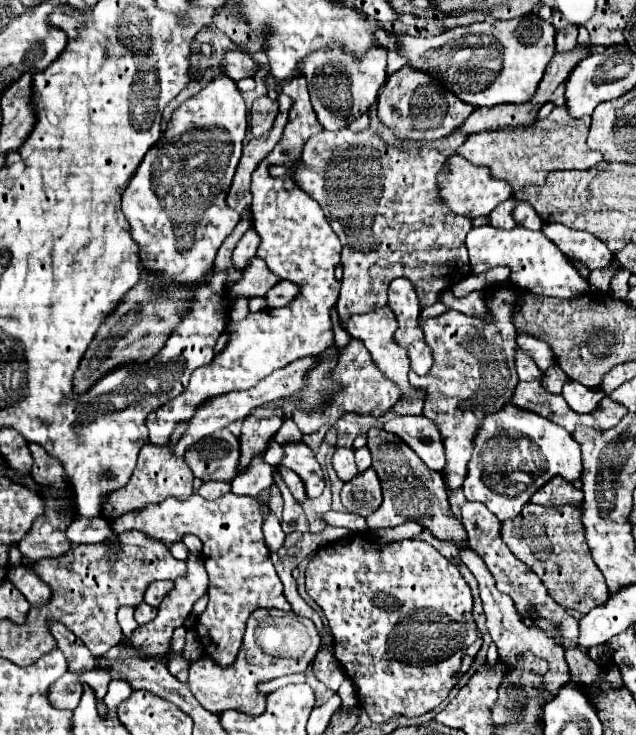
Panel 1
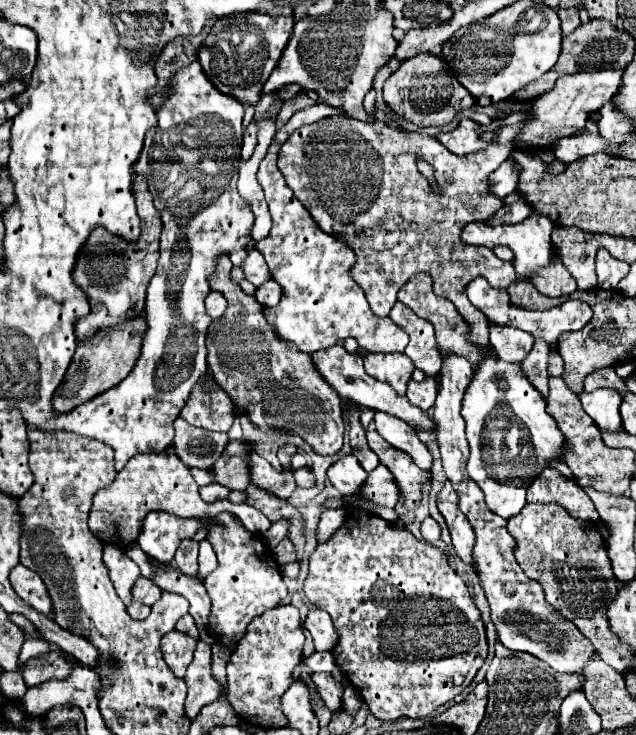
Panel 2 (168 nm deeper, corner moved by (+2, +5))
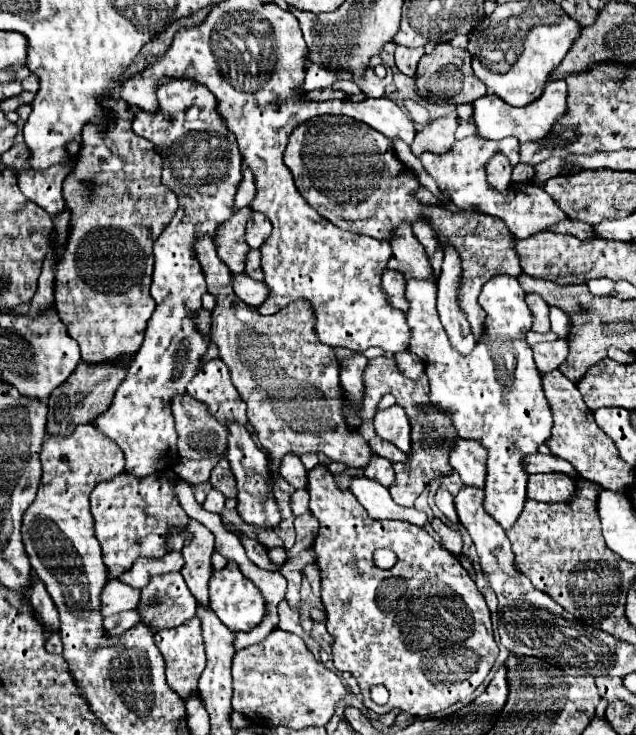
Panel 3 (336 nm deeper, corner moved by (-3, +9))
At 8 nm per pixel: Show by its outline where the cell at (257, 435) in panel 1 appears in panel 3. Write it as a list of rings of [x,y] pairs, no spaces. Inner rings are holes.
[[[221,460],[221,464],[217,464],[217,468],[213,468],[209,484],[219,490],[225,498],[235,498],[237,496],[237,488],[235,488],[235,478],[231,474],[229,462]]]

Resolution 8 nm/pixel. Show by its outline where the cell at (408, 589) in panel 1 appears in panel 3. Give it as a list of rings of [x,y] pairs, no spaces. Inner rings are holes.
[[[325,464],[309,472],[307,490],[311,496],[311,514],[319,520],[319,534],[313,548],[321,570],[321,600],[327,612],[327,632],[335,640],[331,644],[333,664],[341,672],[351,672],[357,680],[365,708],[375,714],[387,714],[399,708],[425,718],[467,698],[477,684],[483,682],[483,674],[489,674],[499,648],[493,640],[485,598],[459,558],[441,548],[441,544],[419,526],[401,520],[369,518],[352,492],[337,486],[335,476]],[[377,548],[391,548],[397,554],[399,560],[391,570],[379,570],[373,564],[373,552]],[[377,684],[389,690],[389,702],[385,706],[377,706],[369,696],[371,686]]]

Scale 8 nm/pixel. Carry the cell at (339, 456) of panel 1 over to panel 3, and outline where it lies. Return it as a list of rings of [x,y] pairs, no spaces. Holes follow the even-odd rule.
[[[355,478],[351,482],[351,492],[373,520],[407,520],[415,526],[423,526],[427,520],[423,512],[395,504],[387,488],[381,488],[381,484],[367,478]]]

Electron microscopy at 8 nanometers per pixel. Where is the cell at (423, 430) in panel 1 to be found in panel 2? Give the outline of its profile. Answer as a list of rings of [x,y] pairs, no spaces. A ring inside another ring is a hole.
[[[376,412],[374,422],[376,422],[378,434],[388,444],[392,444],[394,448],[400,448],[400,450],[408,452],[412,456],[412,460],[420,468],[424,468],[424,470],[432,468],[432,454],[430,454],[428,446],[418,438],[416,430],[408,422],[400,420],[396,416],[390,416],[386,412]]]

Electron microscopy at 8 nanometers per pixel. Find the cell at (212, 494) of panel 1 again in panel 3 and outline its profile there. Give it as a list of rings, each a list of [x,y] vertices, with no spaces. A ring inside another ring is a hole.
[[[211,488],[209,494],[207,494],[207,498],[205,498],[205,502],[203,502],[203,508],[207,512],[217,512],[219,514],[223,510],[223,506],[225,506],[225,496],[221,496],[221,492],[217,492],[215,488]]]

